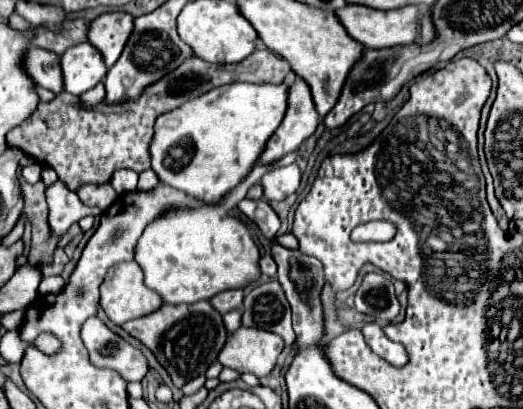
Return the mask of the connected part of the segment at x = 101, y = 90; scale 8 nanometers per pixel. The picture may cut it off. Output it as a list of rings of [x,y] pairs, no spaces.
[[[99,83],[95,89],[83,93],[79,99],[81,99],[81,103],[83,103],[85,107],[93,107],[93,105],[101,103],[103,97],[105,97],[105,87],[103,87],[103,83]]]

